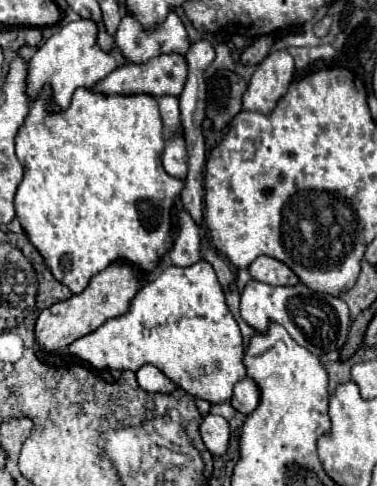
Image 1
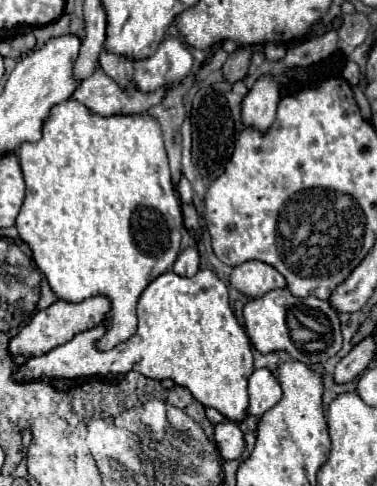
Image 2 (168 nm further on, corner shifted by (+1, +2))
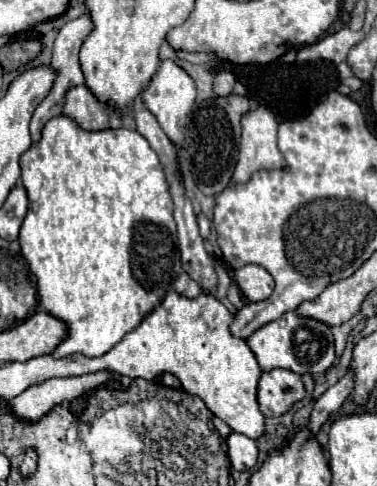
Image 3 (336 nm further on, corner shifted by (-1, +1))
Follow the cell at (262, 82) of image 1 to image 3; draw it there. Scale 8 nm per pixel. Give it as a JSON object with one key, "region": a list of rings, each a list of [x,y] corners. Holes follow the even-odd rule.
{"region":[[[258,105],[242,117],[240,159],[234,169],[234,181],[244,183],[258,169],[284,167],[284,157],[276,147],[278,121],[266,105]]]}

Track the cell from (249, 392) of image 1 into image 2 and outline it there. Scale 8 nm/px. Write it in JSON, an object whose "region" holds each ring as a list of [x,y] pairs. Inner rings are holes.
{"region":[[[260,368],[254,370],[254,374],[248,378],[248,394],[250,394],[248,412],[252,416],[262,416],[282,398],[282,388],[278,386],[278,378],[268,368]]]}

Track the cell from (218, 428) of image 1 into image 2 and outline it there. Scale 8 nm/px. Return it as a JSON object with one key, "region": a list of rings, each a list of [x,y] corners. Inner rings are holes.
{"region":[[[226,420],[222,424],[216,424],[214,436],[216,436],[216,446],[224,460],[238,460],[242,456],[246,448],[246,440],[236,422]]]}

